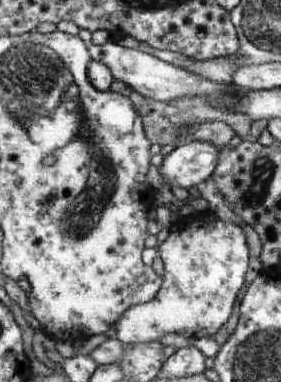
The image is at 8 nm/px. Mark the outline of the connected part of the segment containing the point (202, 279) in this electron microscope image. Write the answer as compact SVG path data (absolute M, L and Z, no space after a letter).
M212 210L179 217L170 229L167 239L159 245L158 251L164 263L164 282L155 298L146 304L133 305L114 323L117 338L125 345L152 342L163 335L178 333L196 339L213 337L233 315L239 291L245 285L249 269L249 247L247 237L239 226L232 222L209 219Z

